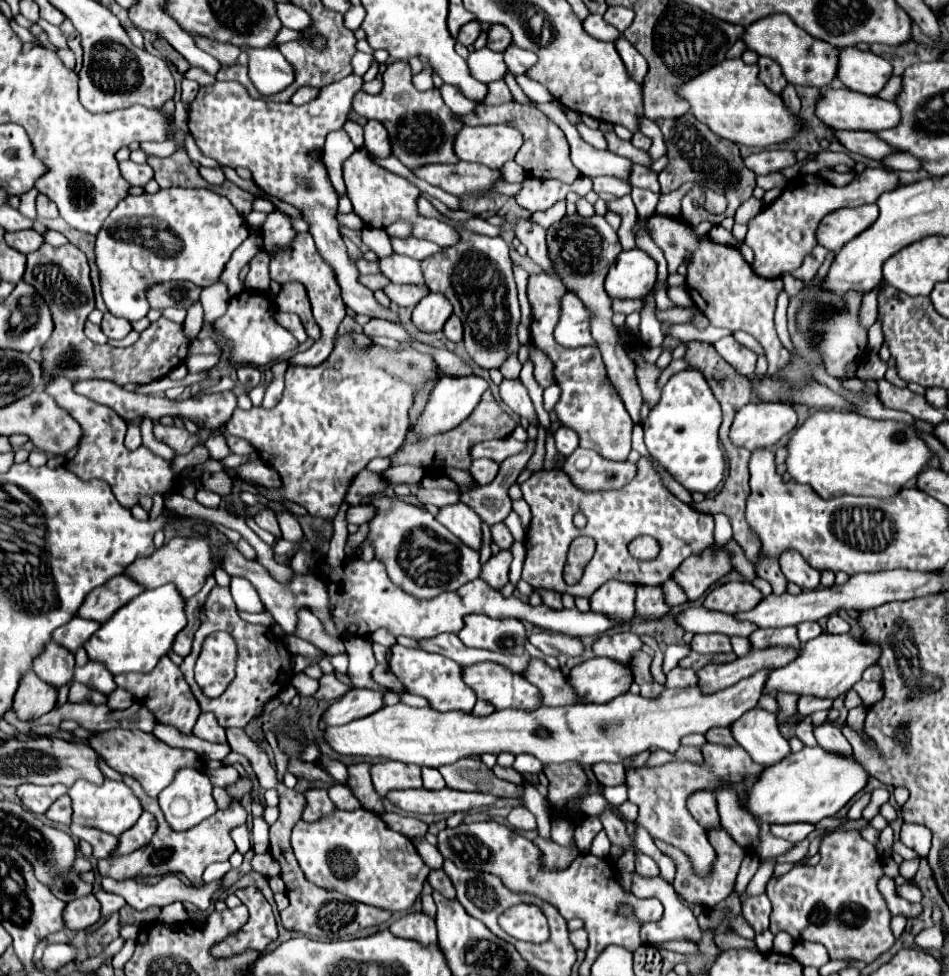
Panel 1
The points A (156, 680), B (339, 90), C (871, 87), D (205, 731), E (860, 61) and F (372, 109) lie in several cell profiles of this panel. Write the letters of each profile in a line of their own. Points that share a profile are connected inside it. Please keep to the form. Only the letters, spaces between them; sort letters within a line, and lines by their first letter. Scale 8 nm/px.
A
B
C E
D
F

